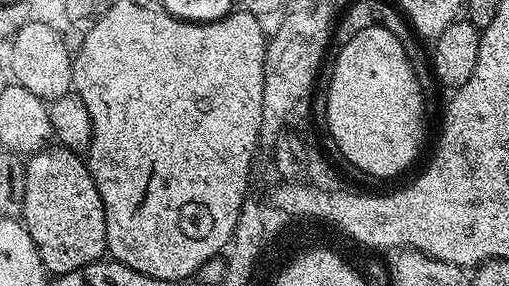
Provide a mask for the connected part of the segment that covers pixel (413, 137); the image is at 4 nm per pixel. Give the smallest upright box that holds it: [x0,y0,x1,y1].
[326,24,424,176]

